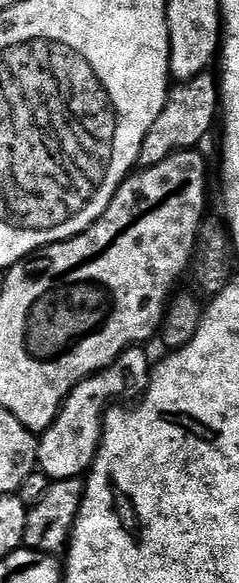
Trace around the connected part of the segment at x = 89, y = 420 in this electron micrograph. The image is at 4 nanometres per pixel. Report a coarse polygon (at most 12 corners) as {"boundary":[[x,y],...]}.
{"boundary":[[132,346],[78,383],[41,432],[52,481],[85,476],[108,404],[145,394],[152,362]]}

